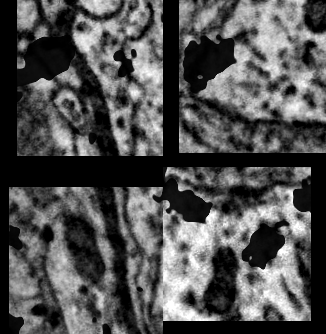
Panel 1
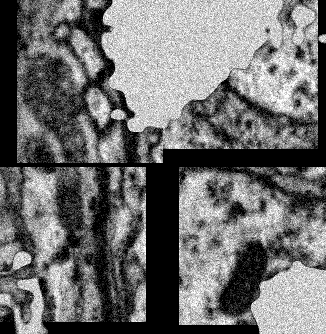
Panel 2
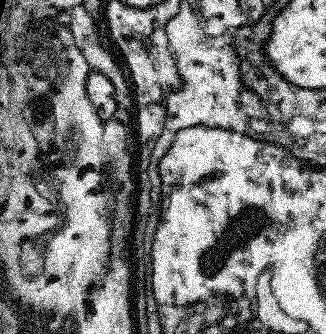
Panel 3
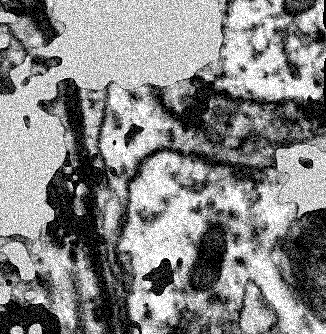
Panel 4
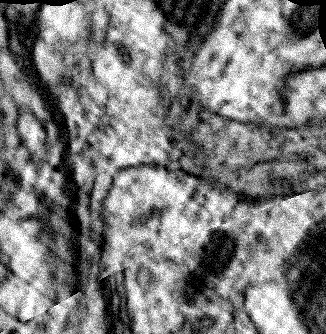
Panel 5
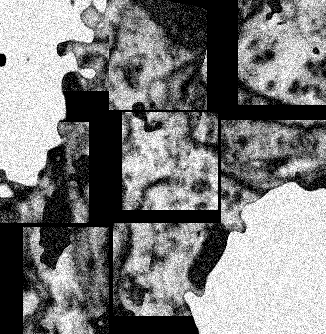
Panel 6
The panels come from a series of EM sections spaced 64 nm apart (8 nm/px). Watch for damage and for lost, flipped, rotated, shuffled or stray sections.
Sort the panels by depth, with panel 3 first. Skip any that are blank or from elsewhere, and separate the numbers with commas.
3, 5, 6, 2, 4, 1

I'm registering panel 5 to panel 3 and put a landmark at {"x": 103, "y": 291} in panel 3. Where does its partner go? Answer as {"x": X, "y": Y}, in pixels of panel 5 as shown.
{"x": 78, "y": 326}

